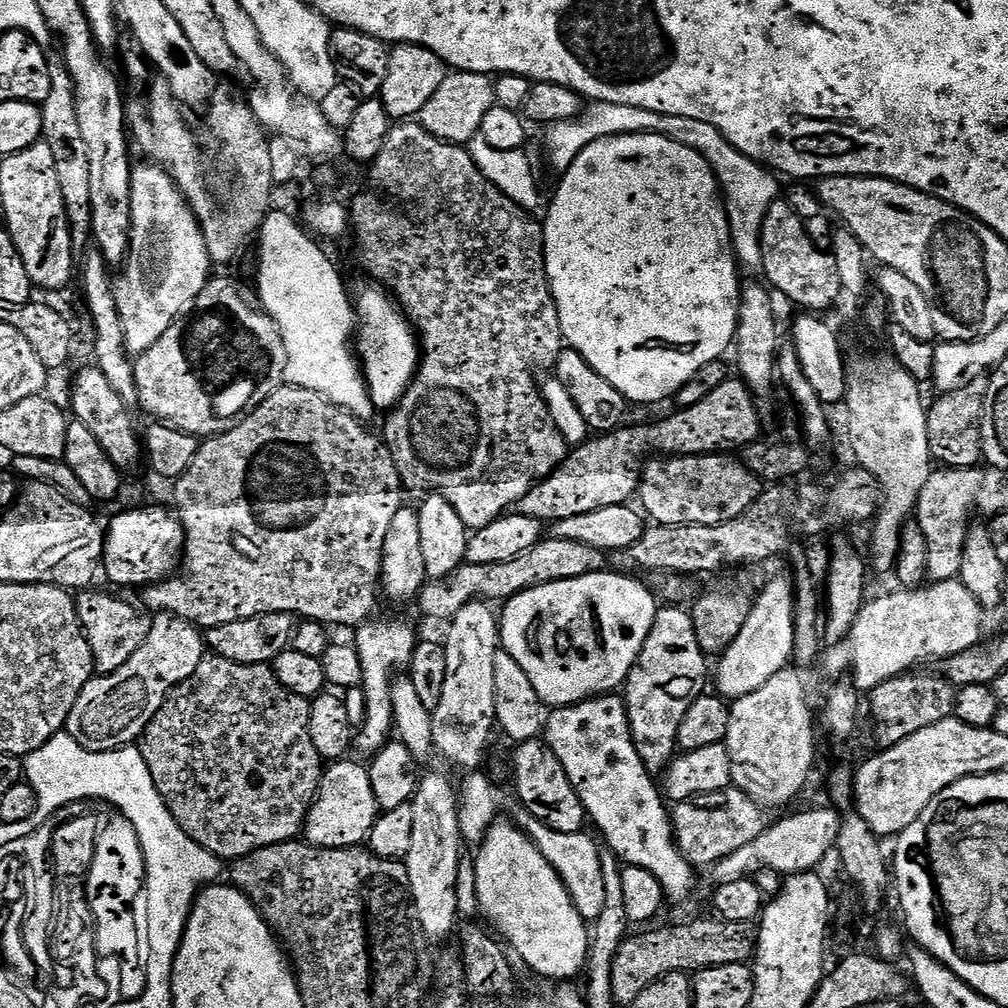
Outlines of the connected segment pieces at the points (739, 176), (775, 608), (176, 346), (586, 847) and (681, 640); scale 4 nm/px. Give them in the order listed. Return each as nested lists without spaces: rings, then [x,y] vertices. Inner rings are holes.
[[[594,102],[588,107],[575,120],[554,124],[547,129],[548,154],[552,158],[553,166],[558,170],[557,173],[567,172],[574,158],[578,158],[578,154],[582,154],[586,146],[607,136],[632,136],[635,132],[653,132],[682,146],[690,146],[690,150],[706,158],[706,162],[716,175],[716,183],[719,184],[721,193],[726,197],[724,210],[728,214],[732,250],[737,261],[743,267],[745,264],[748,268],[763,269],[764,220],[768,217],[772,203],[781,195],[780,184],[776,181],[779,179],[769,169],[739,152],[724,137],[722,130],[714,130],[710,122],[698,122],[698,118],[682,118],[674,114],[658,114],[654,110],[642,110],[638,106]]]
[[[787,575],[786,577],[774,577],[764,589],[759,589],[746,624],[741,627],[741,633],[734,638],[733,644],[719,657],[720,665],[717,668],[715,665],[715,691],[719,695],[733,701],[746,694],[754,694],[754,690],[758,690],[758,686],[762,686],[768,681],[770,673],[780,672],[783,668],[789,667],[795,650],[795,596],[793,581]]]
[[[175,331],[167,332],[150,348],[150,350],[141,353],[133,363],[135,370],[135,382],[138,404],[154,417],[153,419],[169,422],[173,428],[177,428],[184,433],[197,435],[198,420],[194,416],[194,406],[196,404],[195,396],[198,388],[197,373],[193,370],[191,361],[187,357],[184,349],[183,337],[176,336]]]
[[[524,814],[518,820],[519,827],[523,828],[528,836],[538,846],[540,853],[554,866],[554,870],[562,878],[574,906],[582,914],[582,918],[589,922],[595,922],[602,914],[602,906],[606,906],[606,882],[602,876],[602,862],[600,861],[601,845],[588,837],[584,832],[574,834],[562,834],[558,830],[550,830],[538,818]]]
[[[661,607],[656,613],[650,634],[630,670],[628,679],[622,688],[622,699],[628,706],[628,721],[634,738],[634,746],[638,750],[638,758],[642,758],[644,768],[653,774],[664,774],[678,752],[676,739],[678,726],[682,726],[682,718],[690,706],[705,691],[704,679],[709,679],[710,664],[704,652],[699,648],[691,611],[680,608]]]

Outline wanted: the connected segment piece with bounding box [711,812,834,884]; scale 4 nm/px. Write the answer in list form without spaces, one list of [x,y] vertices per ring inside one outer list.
[[[796,812],[785,820],[769,823],[768,829],[754,842],[742,846],[734,854],[726,859],[720,860],[712,869],[713,881],[716,884],[725,884],[735,880],[743,880],[753,874],[769,868],[781,874],[795,874],[798,872],[811,872],[819,869],[823,862],[824,855],[834,848],[834,820],[823,816],[820,812]]]

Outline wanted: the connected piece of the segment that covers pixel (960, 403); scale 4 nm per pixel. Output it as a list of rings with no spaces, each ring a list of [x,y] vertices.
[[[977,377],[953,392],[941,395],[929,407],[927,418],[927,442],[933,459],[946,468],[973,468],[983,459],[981,422],[984,420],[985,395],[988,383],[985,377]]]

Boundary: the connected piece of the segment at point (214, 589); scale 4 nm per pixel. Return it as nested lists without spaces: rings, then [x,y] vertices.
[[[284,386],[279,390],[273,391],[272,396],[268,400],[268,404],[264,404],[256,413],[253,414],[249,420],[247,418],[241,419],[237,426],[229,427],[229,432],[224,432],[221,436],[216,436],[213,440],[204,440],[200,445],[200,450],[194,462],[188,467],[188,471],[175,481],[174,488],[176,488],[176,504],[178,509],[178,515],[181,524],[184,525],[184,531],[186,533],[186,543],[184,545],[184,555],[182,557],[182,573],[173,575],[167,580],[163,580],[161,584],[149,584],[147,588],[143,589],[142,601],[143,607],[152,614],[167,614],[169,617],[177,620],[185,620],[191,624],[195,624],[197,628],[201,630],[207,630],[210,628],[217,628],[218,626],[226,626],[226,622],[242,622],[246,618],[254,618],[255,616],[261,616],[262,614],[270,614],[271,612],[291,612],[293,616],[297,618],[303,618],[305,621],[316,621],[319,624],[325,626],[331,626],[331,624],[352,624],[351,626],[359,626],[365,622],[373,619],[372,611],[376,608],[376,603],[382,600],[382,577],[384,574],[383,562],[384,562],[384,547],[386,546],[386,536],[390,534],[390,528],[394,522],[396,516],[399,514],[400,509],[405,507],[406,489],[404,486],[404,477],[400,471],[400,468],[396,464],[396,459],[392,456],[391,447],[387,443],[380,444],[380,440],[372,432],[367,432],[365,425],[355,416],[348,412],[344,408],[340,408],[336,404],[332,404],[326,397],[320,393],[315,393],[314,390],[302,389],[293,386]]]

